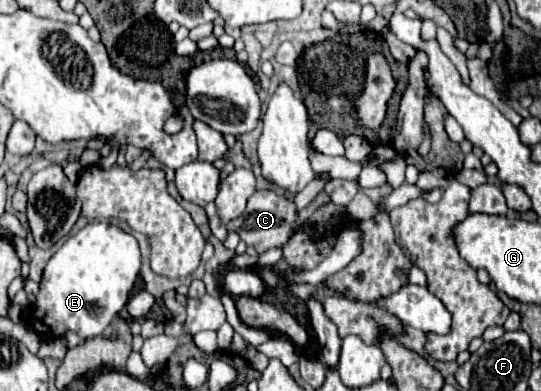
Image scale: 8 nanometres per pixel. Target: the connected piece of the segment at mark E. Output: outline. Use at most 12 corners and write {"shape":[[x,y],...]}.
{"shape":[[89,223],[49,259],[33,327],[93,339],[125,307],[139,243]]}

